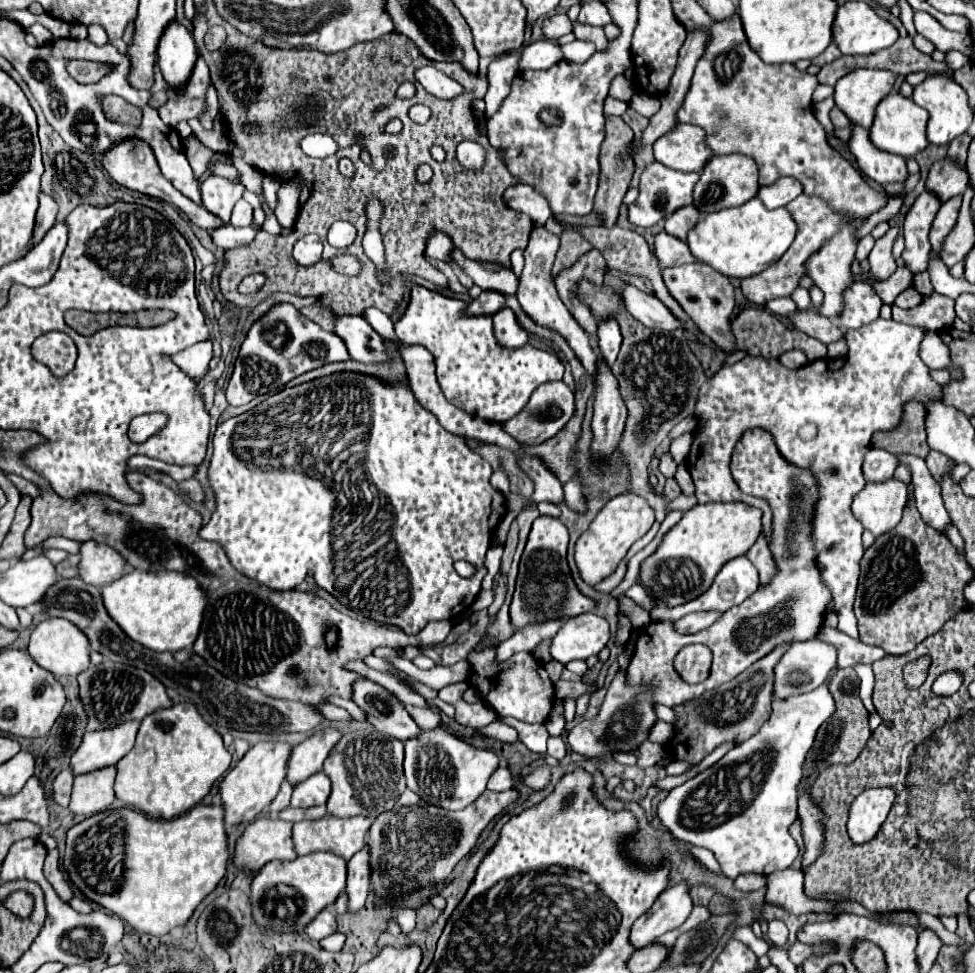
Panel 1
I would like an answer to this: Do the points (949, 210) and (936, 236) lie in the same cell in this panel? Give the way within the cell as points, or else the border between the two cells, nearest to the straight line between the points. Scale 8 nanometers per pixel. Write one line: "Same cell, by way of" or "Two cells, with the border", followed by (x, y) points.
Same cell, by way of (938, 234)

